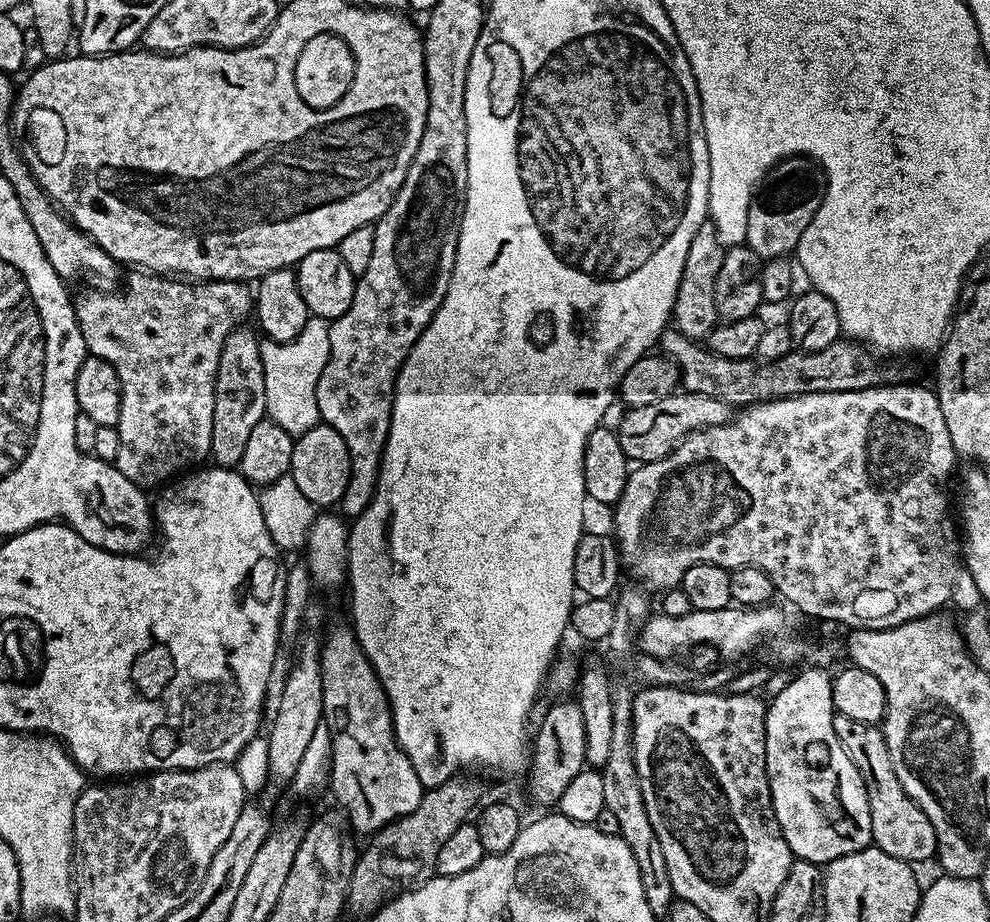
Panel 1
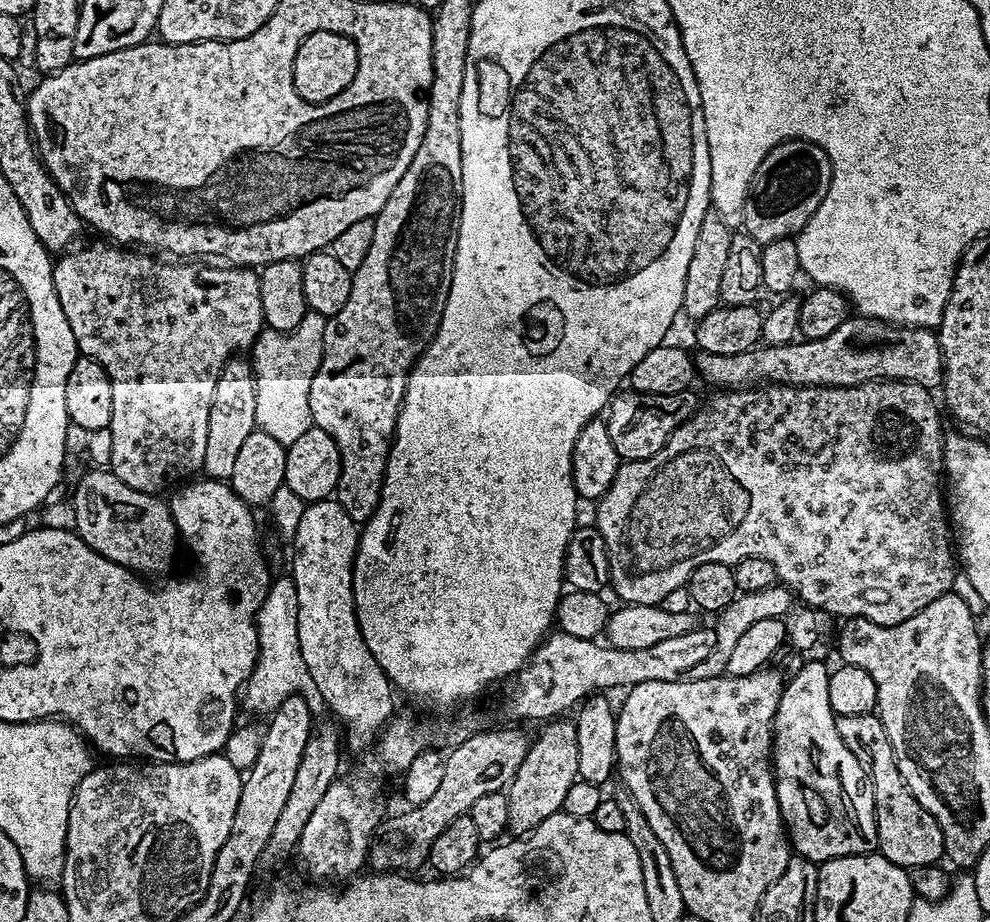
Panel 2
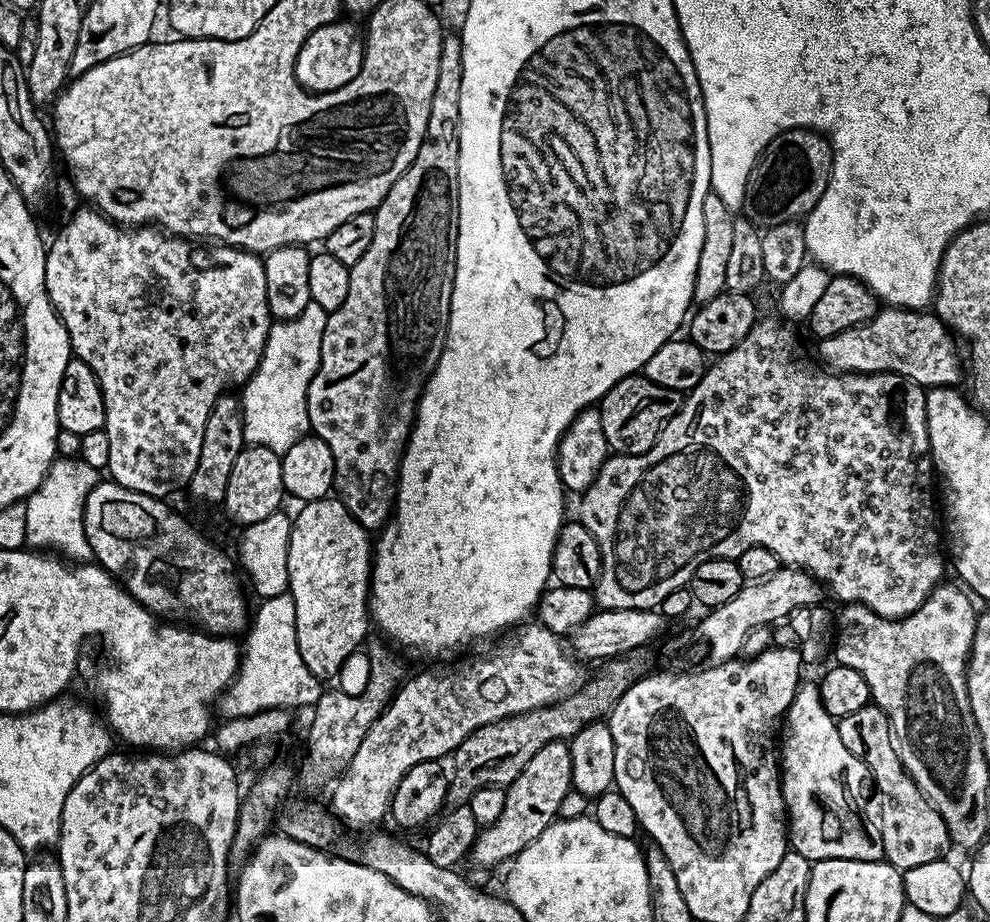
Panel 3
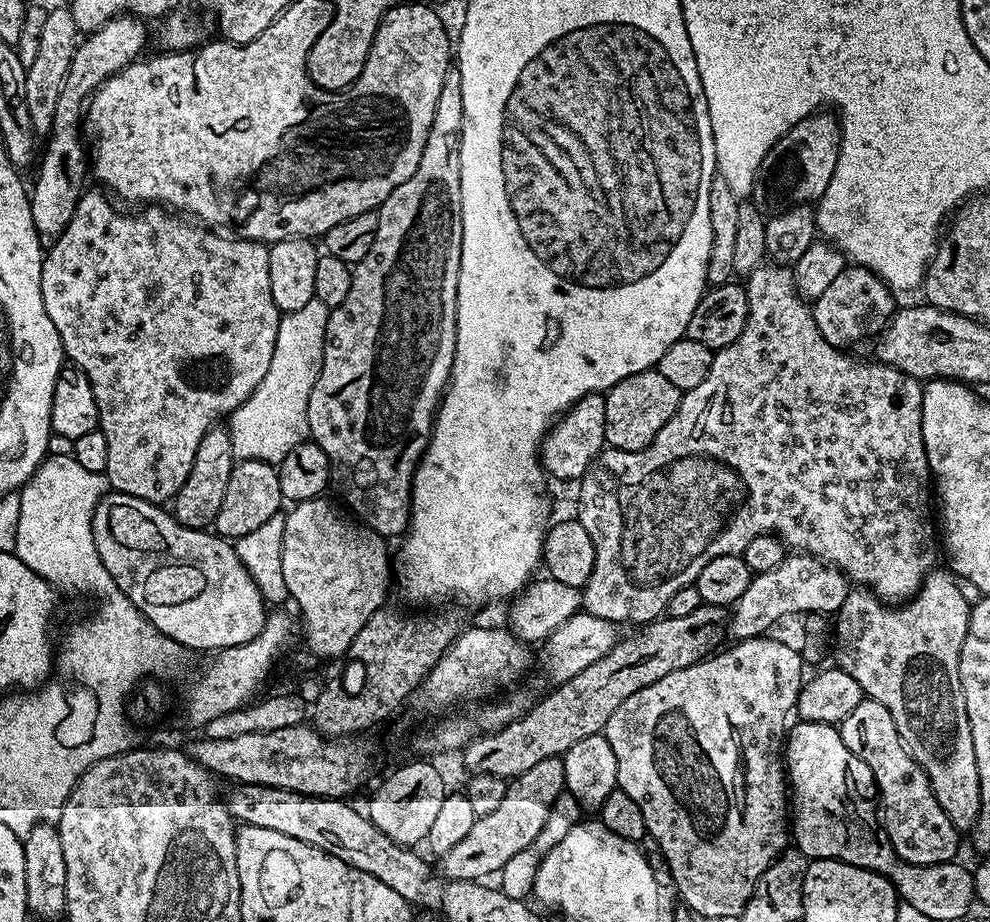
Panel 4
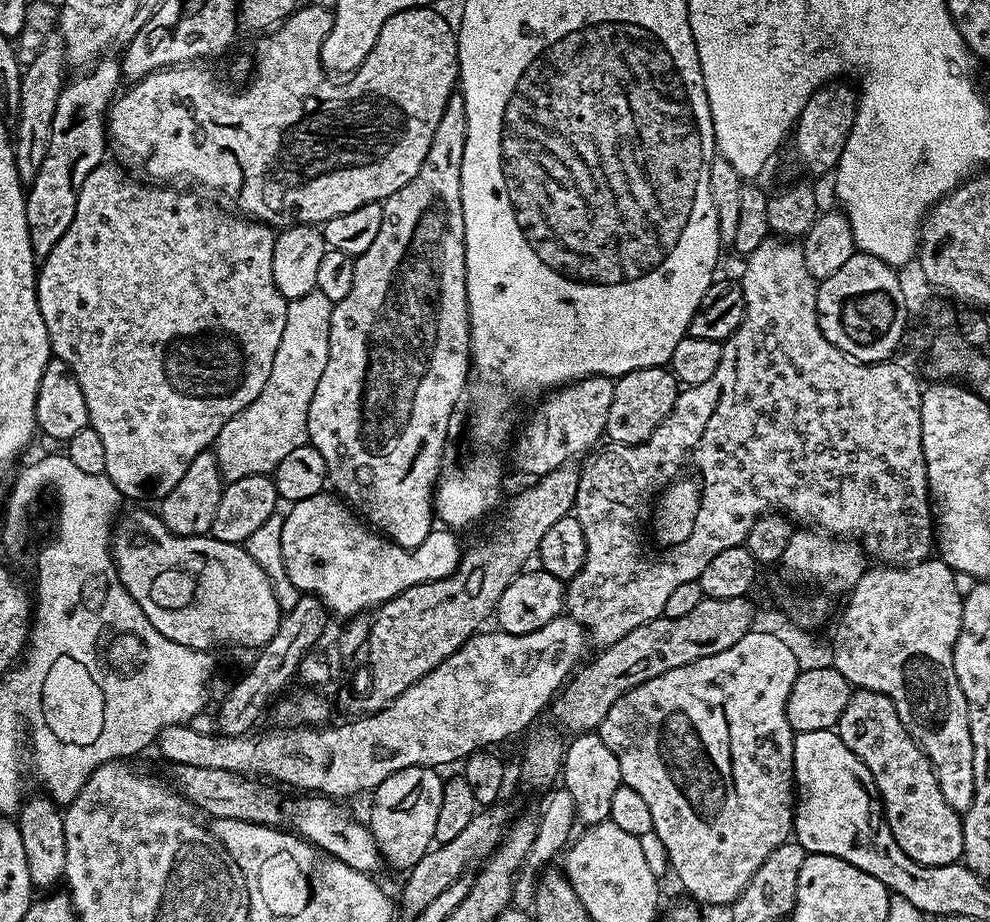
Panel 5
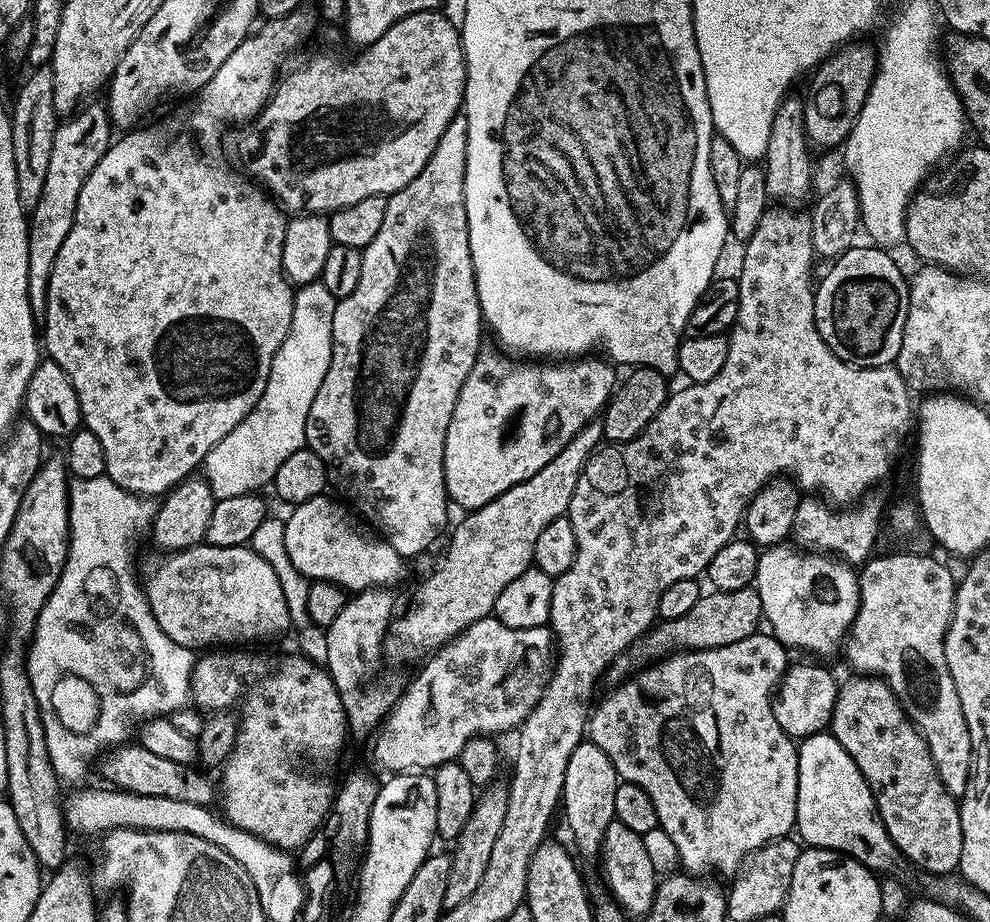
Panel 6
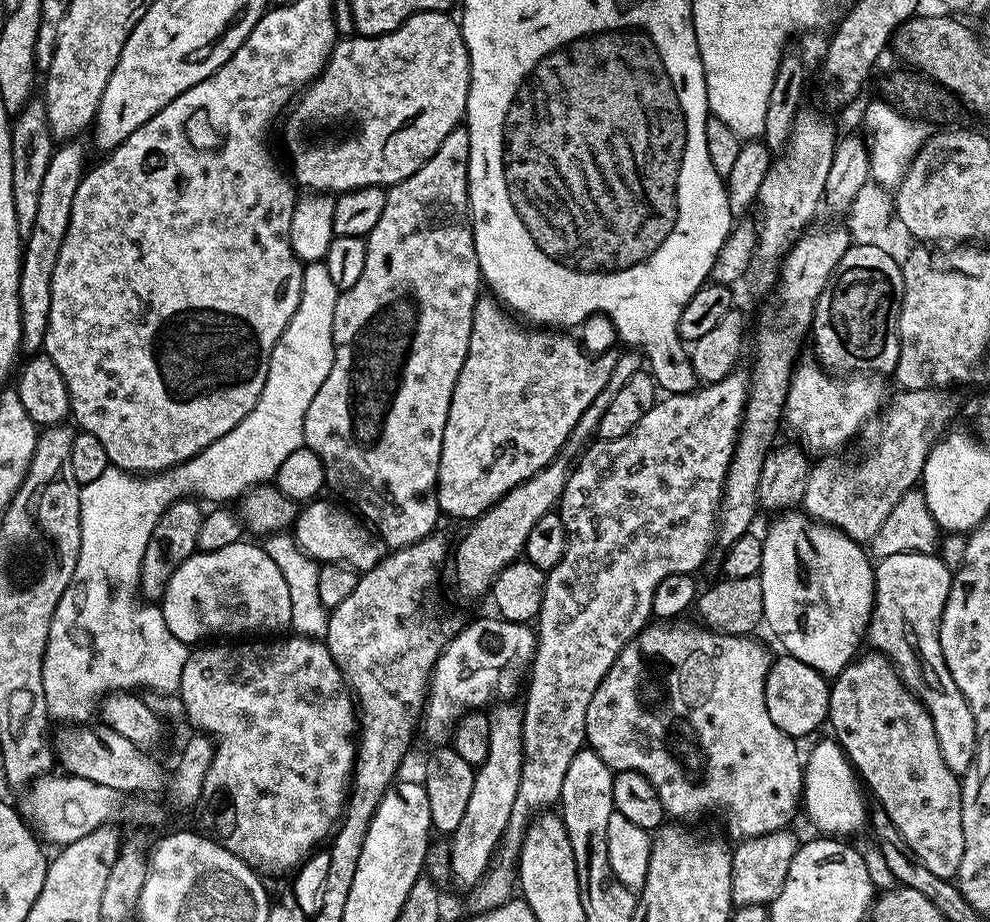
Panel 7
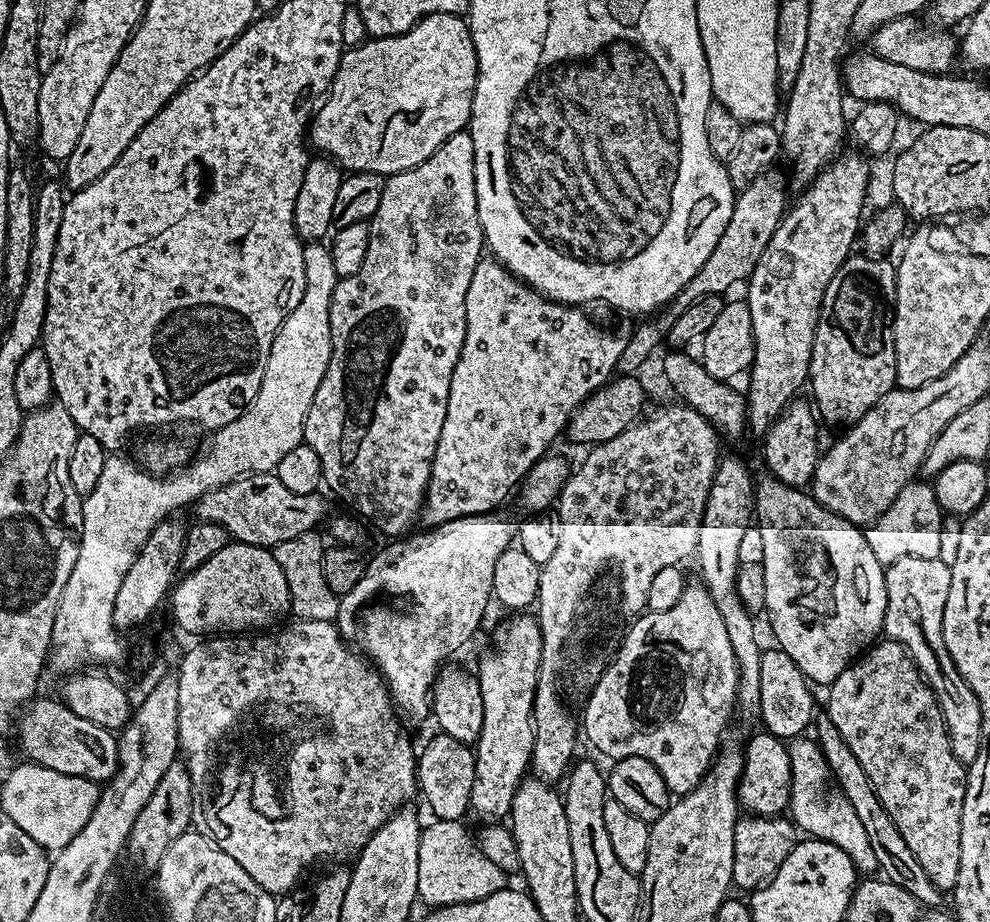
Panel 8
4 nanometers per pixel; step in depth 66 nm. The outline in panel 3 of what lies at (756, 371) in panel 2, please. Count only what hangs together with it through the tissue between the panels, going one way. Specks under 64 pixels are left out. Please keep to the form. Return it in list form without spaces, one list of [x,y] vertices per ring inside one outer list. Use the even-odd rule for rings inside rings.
[[[884,306],[877,311],[871,320],[864,324],[842,330],[837,336],[826,336],[819,341],[819,363],[825,369],[841,372],[893,372],[913,380],[925,390],[934,388],[951,388],[959,385],[960,372],[962,380],[962,352],[956,349],[957,337],[952,329],[942,323],[939,316],[932,310],[917,310],[915,308],[894,308]]]

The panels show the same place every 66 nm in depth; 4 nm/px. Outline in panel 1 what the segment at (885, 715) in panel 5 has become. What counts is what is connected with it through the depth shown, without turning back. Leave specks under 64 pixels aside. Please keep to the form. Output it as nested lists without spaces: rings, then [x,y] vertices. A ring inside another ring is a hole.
[[[836,714],[834,734],[838,734],[838,742],[842,742],[846,754],[850,754],[854,766],[858,766],[867,783],[872,844],[913,866],[919,866],[923,860],[931,861],[936,855],[934,826],[930,826],[930,818],[926,818],[924,811],[912,801],[906,790],[902,790],[902,782],[898,782],[898,774],[894,774],[894,762],[890,762],[890,750],[883,731],[875,724],[854,722],[854,718]]]

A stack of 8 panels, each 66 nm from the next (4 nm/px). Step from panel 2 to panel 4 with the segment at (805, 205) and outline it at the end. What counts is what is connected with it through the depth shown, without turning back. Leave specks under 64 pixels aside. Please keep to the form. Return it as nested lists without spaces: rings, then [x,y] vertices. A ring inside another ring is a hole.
[[[821,110],[802,118],[786,134],[774,142],[774,146],[762,158],[758,169],[758,180],[764,183],[764,192],[780,206],[794,204],[811,205],[827,193],[830,178],[838,166],[840,153],[840,122],[831,111]]]

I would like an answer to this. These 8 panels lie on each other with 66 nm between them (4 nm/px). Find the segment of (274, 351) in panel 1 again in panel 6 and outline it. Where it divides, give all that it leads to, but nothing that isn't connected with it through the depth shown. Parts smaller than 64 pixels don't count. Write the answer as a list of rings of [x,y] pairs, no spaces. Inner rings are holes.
[[[319,282],[301,284],[294,292],[294,314],[290,318],[290,330],[278,346],[278,354],[274,354],[274,362],[270,366],[270,378],[266,382],[266,390],[262,398],[258,398],[256,408],[206,454],[202,465],[203,479],[207,480],[210,490],[217,500],[232,498],[246,492],[259,493],[273,483],[278,474],[278,466],[290,458],[299,448],[306,444],[306,418],[310,414],[310,406],[314,397],[318,395],[318,386],[322,386],[322,378],[326,378],[326,370],[330,370],[332,357],[332,331],[334,330],[334,310],[337,298],[326,290],[326,286]]]

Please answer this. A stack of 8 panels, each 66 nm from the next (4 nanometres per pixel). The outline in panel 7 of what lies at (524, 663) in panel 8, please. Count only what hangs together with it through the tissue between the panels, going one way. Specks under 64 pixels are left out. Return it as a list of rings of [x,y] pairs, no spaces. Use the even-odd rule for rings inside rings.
[[[502,702],[493,712],[490,712],[490,750],[486,754],[486,762],[482,762],[476,768],[476,781],[474,790],[470,790],[470,803],[466,806],[466,815],[462,822],[458,822],[458,830],[450,834],[450,849],[448,864],[451,868],[451,883],[458,887],[470,890],[481,883],[488,871],[497,848],[500,847],[500,839],[506,830],[506,822],[510,822],[510,814],[514,811],[514,798],[518,798],[518,782],[522,782],[522,762],[524,761],[524,714],[519,707],[512,702]]]

